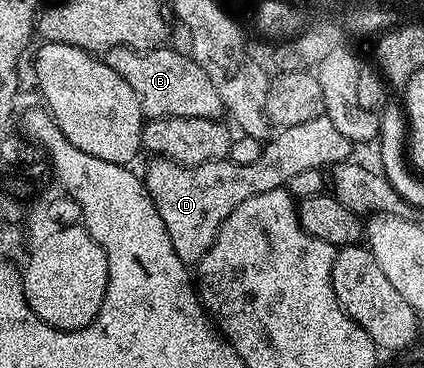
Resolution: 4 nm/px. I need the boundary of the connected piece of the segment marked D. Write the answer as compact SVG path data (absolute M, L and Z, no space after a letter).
M322 114L311 121L303 121L303 125L280 128L262 146L259 161L254 161L251 165L232 163L226 157L198 167L184 167L182 163L170 159L153 157L148 160L149 168L143 171L143 178L145 187L151 193L151 201L155 201L155 209L159 209L159 217L163 217L163 225L167 225L167 237L171 237L171 245L175 253L179 253L179 261L183 261L186 265L196 265L211 249L223 221L227 221L227 217L231 217L231 213L239 205L243 205L247 197L255 197L259 193L271 193L271 189L285 187L291 181L291 177L299 173L307 173L307 169L316 167L329 169L335 163L344 163L352 156L349 155L352 151L355 151L355 144L347 137L343 137L343 133L335 129L335 124Z

